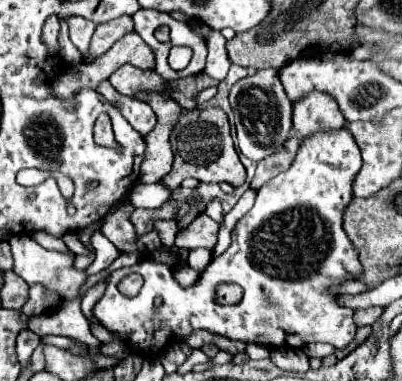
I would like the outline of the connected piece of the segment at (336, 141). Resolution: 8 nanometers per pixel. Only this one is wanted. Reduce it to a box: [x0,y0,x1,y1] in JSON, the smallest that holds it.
[94,124,362,354]

